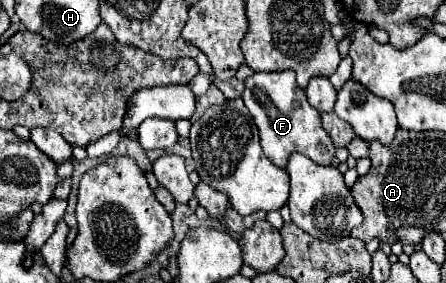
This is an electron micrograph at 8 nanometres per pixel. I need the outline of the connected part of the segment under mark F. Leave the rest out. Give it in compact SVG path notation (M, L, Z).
M273 71L273 73L253 73L245 81L243 101L253 115L255 125L261 133L261 147L265 155L281 169L285 169L287 159L293 151L299 151L313 159L315 163L329 165L335 157L333 141L327 137L325 129L321 127L319 113L309 105L305 91L297 87L293 71Z

